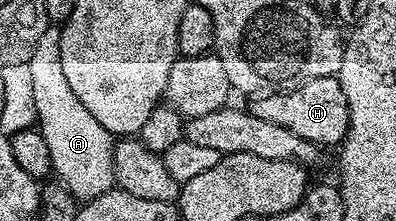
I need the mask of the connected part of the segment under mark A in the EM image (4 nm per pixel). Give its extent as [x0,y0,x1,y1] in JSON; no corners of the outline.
[26,26,113,202]

